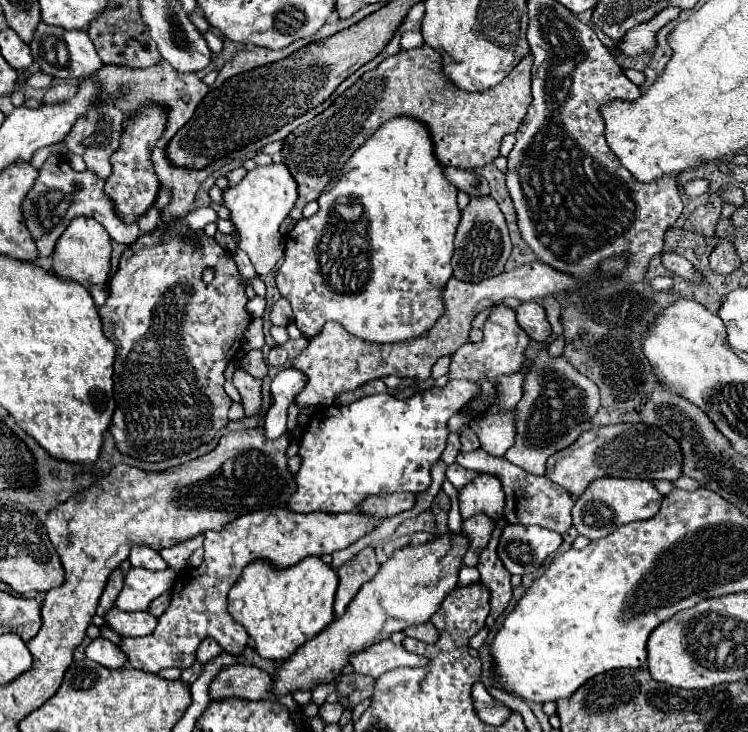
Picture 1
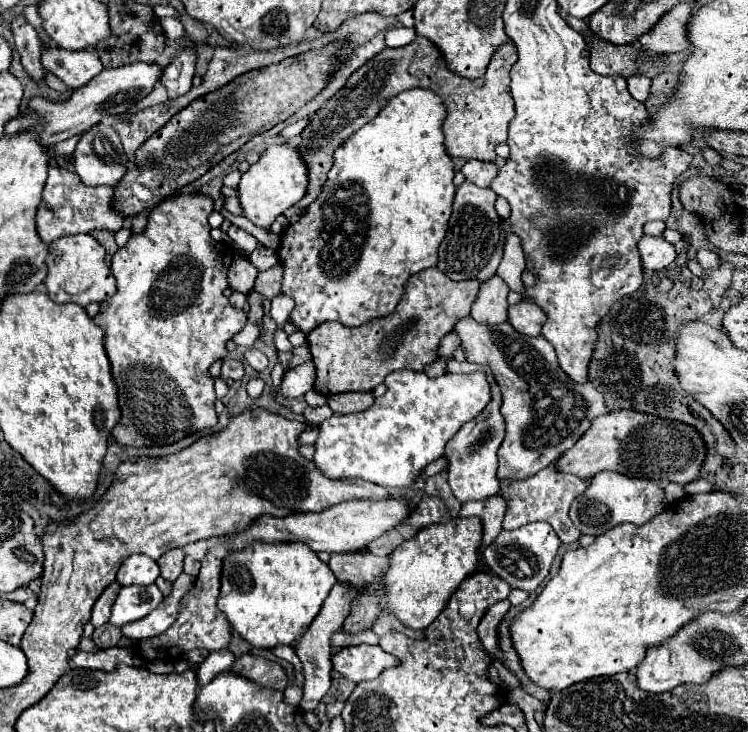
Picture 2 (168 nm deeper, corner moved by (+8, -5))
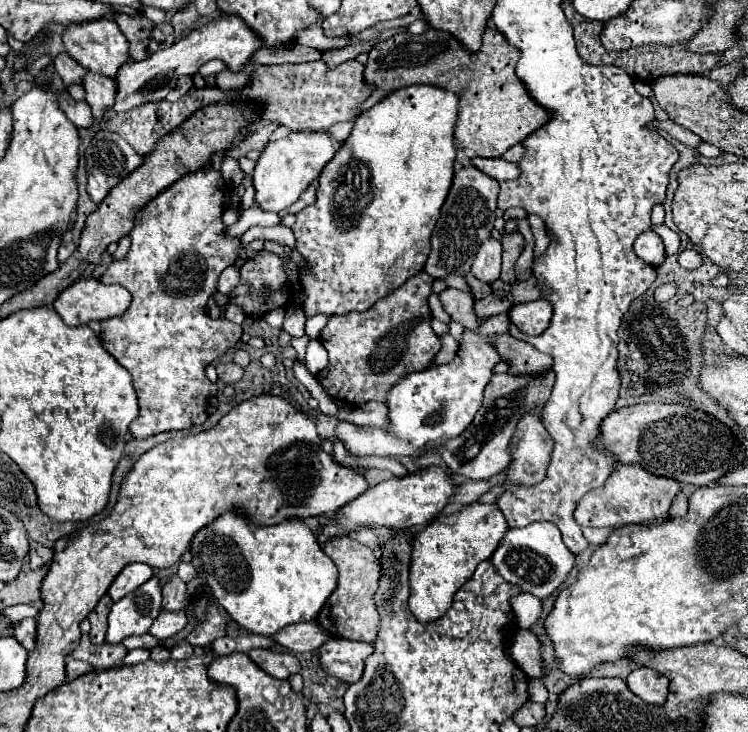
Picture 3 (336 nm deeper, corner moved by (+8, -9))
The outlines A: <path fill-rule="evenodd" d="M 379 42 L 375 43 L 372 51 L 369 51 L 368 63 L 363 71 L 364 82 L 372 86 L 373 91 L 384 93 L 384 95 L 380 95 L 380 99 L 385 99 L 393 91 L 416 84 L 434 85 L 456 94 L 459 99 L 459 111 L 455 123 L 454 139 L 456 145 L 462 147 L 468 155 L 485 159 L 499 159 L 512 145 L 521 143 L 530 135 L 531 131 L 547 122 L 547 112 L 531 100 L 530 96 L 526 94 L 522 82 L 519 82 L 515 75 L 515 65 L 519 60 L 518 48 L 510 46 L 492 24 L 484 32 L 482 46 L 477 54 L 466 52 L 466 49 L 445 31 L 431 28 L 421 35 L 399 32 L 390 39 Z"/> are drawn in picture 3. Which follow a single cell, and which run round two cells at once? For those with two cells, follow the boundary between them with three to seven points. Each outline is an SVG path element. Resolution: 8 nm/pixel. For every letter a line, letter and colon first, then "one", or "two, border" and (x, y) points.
A: one

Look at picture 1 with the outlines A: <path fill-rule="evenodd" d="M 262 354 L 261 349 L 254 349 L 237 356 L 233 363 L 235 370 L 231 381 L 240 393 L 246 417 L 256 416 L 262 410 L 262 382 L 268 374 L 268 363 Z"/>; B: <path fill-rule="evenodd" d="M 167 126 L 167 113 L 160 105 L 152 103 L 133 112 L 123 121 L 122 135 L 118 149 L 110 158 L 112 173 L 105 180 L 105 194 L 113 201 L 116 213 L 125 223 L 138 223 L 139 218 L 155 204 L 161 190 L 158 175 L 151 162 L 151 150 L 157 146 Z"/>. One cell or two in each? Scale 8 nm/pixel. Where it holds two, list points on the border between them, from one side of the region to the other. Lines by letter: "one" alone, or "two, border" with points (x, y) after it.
A: two, border (242, 356), (241, 366), (243, 369), (262, 380)
B: one

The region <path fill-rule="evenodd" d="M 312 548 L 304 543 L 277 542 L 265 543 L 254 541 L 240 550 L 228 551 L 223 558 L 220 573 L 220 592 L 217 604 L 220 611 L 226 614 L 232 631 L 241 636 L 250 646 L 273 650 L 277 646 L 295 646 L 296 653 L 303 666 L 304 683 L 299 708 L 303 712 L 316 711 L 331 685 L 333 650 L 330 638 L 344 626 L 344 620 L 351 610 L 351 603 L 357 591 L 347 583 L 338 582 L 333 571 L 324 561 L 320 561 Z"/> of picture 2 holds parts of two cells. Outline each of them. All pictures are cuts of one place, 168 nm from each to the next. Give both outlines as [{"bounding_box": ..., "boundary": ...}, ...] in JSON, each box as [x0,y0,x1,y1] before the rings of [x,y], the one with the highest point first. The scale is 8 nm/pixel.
[{"bounding_box":[217,541,338,650],"boundary":[[[254,541],[240,550],[228,551],[223,558],[220,573],[220,592],[217,604],[226,614],[232,631],[250,646],[273,650],[277,646],[293,646],[305,634],[338,579],[324,561],[320,561],[312,548],[304,543]]]},{"bounding_box":[294,582,357,712],"boundary":[[[336,582],[324,601],[322,610],[314,618],[314,622],[294,644],[296,653],[303,666],[304,683],[302,685],[302,696],[299,700],[299,708],[303,712],[316,711],[318,704],[326,699],[327,691],[331,685],[331,671],[333,671],[331,656],[334,651],[331,650],[330,638],[334,632],[344,626],[344,620],[350,613],[351,603],[354,601],[356,594],[357,591],[349,587],[347,583]]]}]

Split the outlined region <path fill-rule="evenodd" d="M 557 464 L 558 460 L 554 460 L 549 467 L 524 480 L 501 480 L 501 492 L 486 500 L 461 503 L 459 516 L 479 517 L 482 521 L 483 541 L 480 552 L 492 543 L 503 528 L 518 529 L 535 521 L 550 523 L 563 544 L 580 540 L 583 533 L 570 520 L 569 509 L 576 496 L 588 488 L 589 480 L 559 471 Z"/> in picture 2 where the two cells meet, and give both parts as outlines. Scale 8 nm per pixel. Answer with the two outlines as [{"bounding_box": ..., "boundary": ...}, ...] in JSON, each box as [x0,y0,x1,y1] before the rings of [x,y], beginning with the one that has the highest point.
[{"bounding_box":[501,460,589,545],"boundary":[[[554,460],[549,467],[524,480],[501,480],[502,496],[507,499],[507,510],[502,528],[518,529],[528,523],[546,521],[552,525],[563,544],[568,545],[580,540],[583,533],[570,520],[569,509],[576,496],[584,493],[584,490],[588,488],[589,480],[559,471],[557,464],[558,460]]]},{"bounding_box":[459,492,507,552],"boundary":[[[502,492],[491,496],[486,500],[478,500],[461,503],[459,516],[479,517],[483,526],[483,541],[480,552],[483,552],[492,540],[502,531],[502,522],[507,510],[507,499]]]}]

